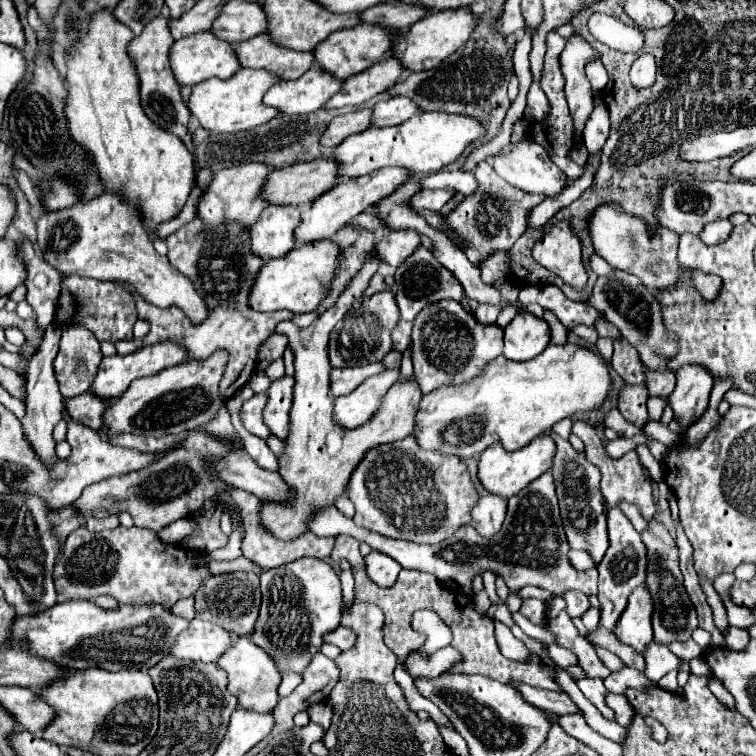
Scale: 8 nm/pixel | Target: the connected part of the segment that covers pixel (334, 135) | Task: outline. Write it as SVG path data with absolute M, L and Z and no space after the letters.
M356 110L344 116L336 116L326 132L320 136L320 146L324 148L336 148L344 138L352 136L352 134L360 134L368 128L368 120L370 120L370 110Z

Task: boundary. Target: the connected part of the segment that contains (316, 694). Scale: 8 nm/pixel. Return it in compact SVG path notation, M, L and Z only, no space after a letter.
M324 654L316 656L316 660L312 660L312 664L304 670L298 688L290 696L280 698L280 702L276 704L274 710L278 710L278 714L274 714L274 728L270 736L276 736L292 728L294 726L292 718L296 712L306 710L310 704L326 700L332 688L336 686L338 678L340 678L340 668L336 666L336 662L326 658Z

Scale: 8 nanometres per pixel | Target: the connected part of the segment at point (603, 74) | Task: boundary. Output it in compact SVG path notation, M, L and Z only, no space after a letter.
M600 56L592 58L588 64L586 64L586 76L592 84L592 92L594 96L600 96L600 92L604 90L604 86L608 84L608 72L604 68L604 64L600 62Z

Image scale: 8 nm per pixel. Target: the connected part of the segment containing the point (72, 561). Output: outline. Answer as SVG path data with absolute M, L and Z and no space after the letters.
M229 504L223 505L224 512L232 516L233 531L228 544L206 556L188 552L178 544L164 544L156 538L156 532L148 532L138 526L118 526L104 532L88 532L86 526L80 526L76 532L72 532L72 536L68 536L62 548L62 556L58 556L54 564L52 578L56 592L64 600L96 600L98 596L112 596L118 604L160 604L164 608L172 608L174 602L192 596L210 576L210 572L202 566L206 558L233 560L242 556L239 519Z

